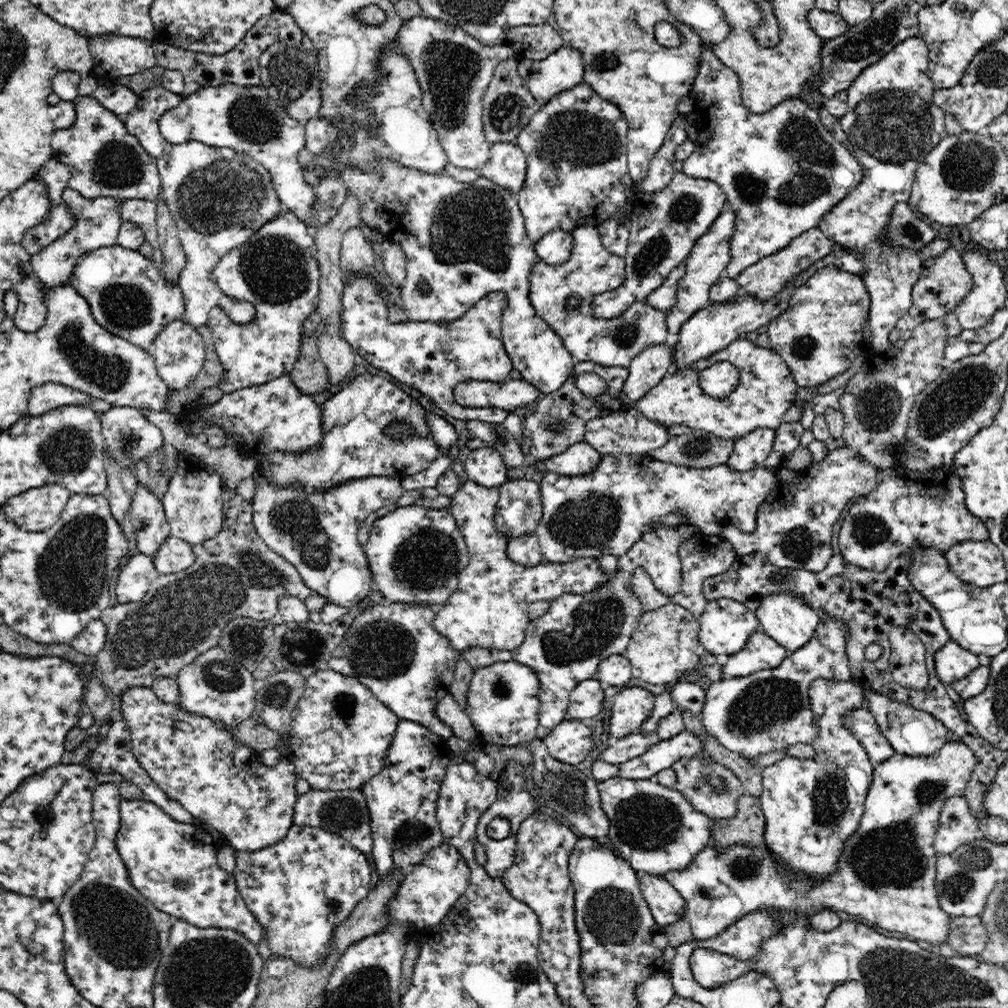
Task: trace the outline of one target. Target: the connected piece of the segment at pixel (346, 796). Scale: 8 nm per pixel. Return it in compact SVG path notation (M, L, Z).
M310 790L296 799L293 824L296 826L316 826L343 836L360 852L370 852L373 847L369 825L369 810L365 796L360 790L316 791Z

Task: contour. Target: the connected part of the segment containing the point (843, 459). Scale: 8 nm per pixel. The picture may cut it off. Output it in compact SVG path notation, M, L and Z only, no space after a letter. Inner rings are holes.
M843 446L831 450L822 462L816 462L816 464L810 464L806 467L808 476L804 476L804 469L802 469L798 472L794 471L796 473L794 484L777 482L759 506L754 532L742 533L734 528L724 526L721 536L731 542L738 555L760 552L768 558L770 564L781 569L808 570L813 573L822 572L833 557L832 546L830 545L832 526L838 522L842 510L848 506L851 498L857 499L860 496L866 496L876 488L877 470L878 468L866 462L851 448Z

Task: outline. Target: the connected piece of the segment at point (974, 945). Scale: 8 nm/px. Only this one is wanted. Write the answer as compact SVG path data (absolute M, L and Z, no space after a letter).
M952 917L946 943L962 957L979 957L988 944L988 931L980 917Z

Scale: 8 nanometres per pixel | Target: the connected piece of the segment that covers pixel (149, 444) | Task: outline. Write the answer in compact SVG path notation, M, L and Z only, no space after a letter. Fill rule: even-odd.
M112 405L106 412L99 414L99 419L102 437L104 437L105 452L109 452L109 456L116 461L118 466L134 470L142 458L146 458L154 450L162 448L164 441L161 430L150 422L140 409Z

